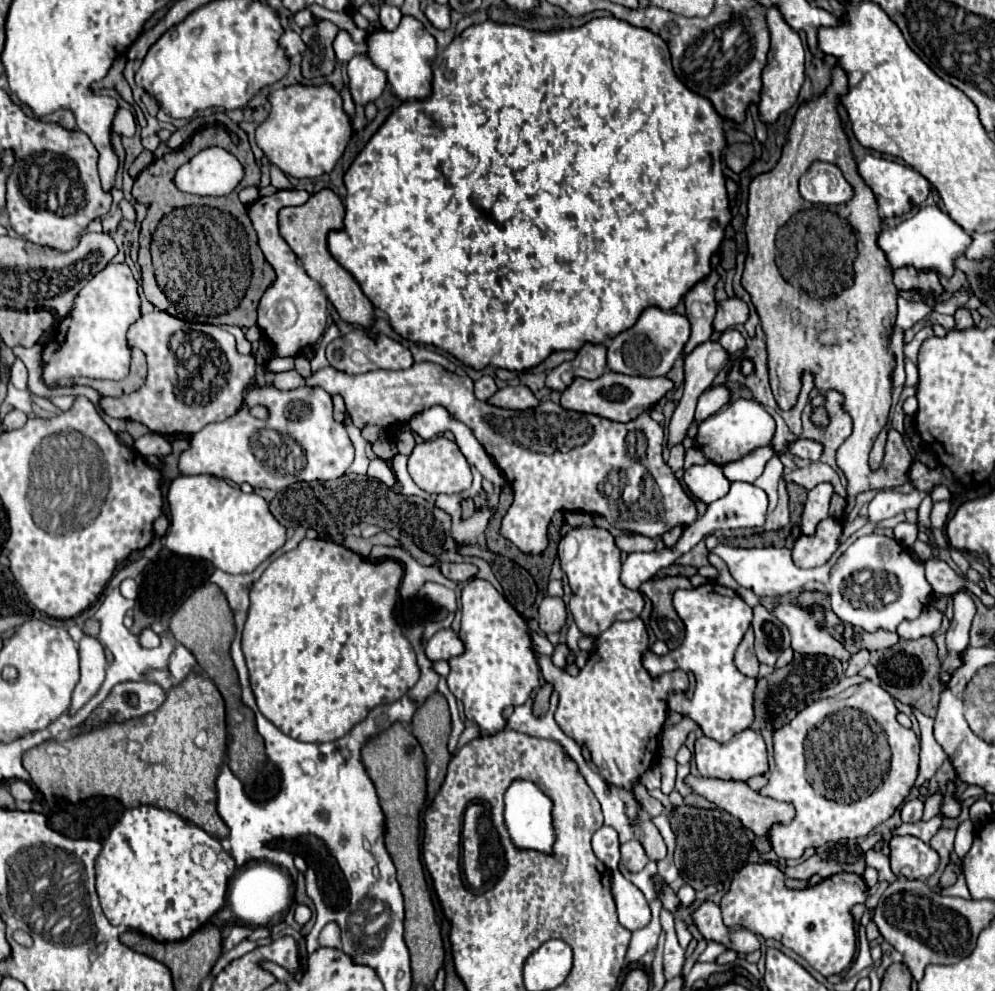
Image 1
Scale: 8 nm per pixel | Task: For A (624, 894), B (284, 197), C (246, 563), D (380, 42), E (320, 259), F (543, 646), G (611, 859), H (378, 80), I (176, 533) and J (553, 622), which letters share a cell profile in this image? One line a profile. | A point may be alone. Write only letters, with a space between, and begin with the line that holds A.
A
B
C I
D
E
F
G
H
J

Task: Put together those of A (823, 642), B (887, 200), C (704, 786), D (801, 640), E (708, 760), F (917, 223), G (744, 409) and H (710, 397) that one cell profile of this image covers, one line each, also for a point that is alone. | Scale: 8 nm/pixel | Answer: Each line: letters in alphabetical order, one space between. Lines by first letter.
A D
B
C
E
F
G
H

